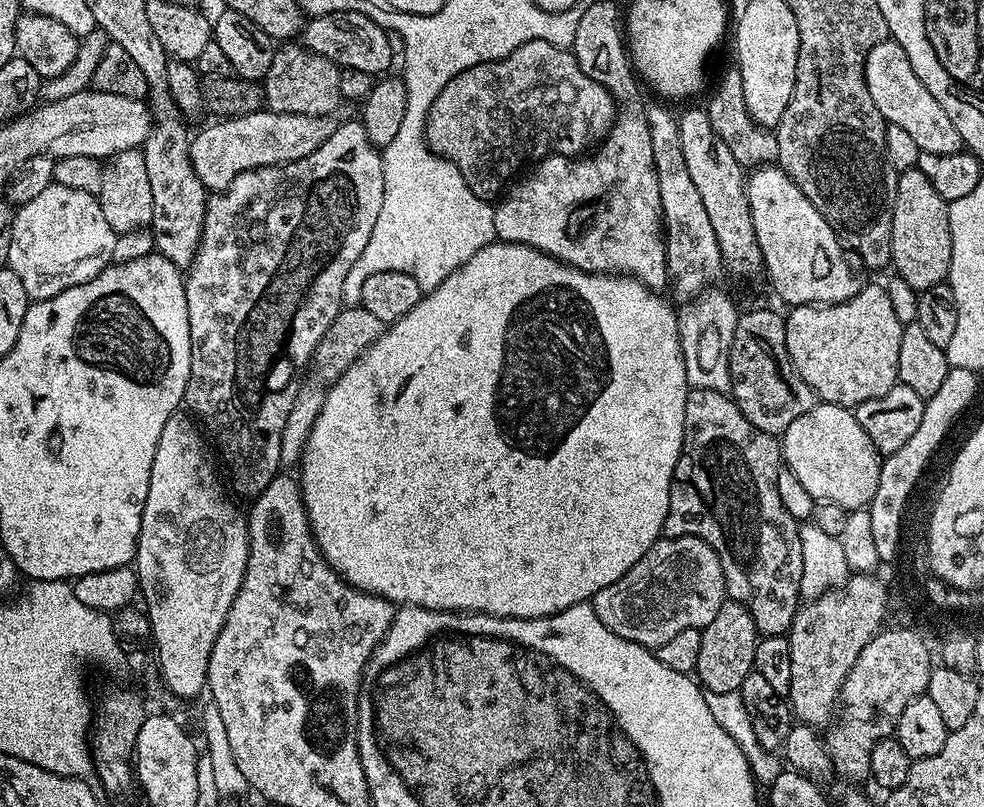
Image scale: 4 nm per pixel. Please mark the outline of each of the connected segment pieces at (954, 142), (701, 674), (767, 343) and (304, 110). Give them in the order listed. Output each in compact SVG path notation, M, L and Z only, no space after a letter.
M894 39L878 42L874 50L864 58L864 81L870 90L870 98L874 98L874 106L882 114L888 124L902 126L910 138L918 142L921 152L930 154L954 154L961 151L962 141L958 130L954 130L954 122L950 122L950 114L938 106L938 98L922 86L922 78L914 74L910 66L910 58L906 58L906 50Z
M726 598L718 614L714 614L710 626L700 629L700 633L702 647L698 654L695 679L710 692L739 692L742 682L746 682L746 674L753 672L756 666L758 633L750 610L746 610L746 606L736 600Z
M756 308L753 312L741 311L734 326L734 342L730 342L730 378L732 386L730 395L735 400L738 410L758 430L769 432L779 437L794 422L794 418L802 418L806 410L818 403L818 397L802 382L802 378L794 370L790 362L790 354L786 350L786 326L781 313L771 312L768 308Z
M288 42L283 46L277 47L274 54L274 62L270 62L270 70L264 75L262 87L264 87L264 96L268 99L267 107L273 112L285 112L286 114L310 114L311 116L328 116L337 111L336 107L342 104L340 91L338 90L338 74L340 68L330 58L322 58L322 54L314 54L309 48L305 48L303 43Z

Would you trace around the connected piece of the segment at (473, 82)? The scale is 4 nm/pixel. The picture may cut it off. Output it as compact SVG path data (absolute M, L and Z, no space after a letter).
M535 40L518 46L506 58L450 78L430 106L424 140L432 151L458 166L478 198L492 202L527 160L539 162L553 154L576 158L595 149L617 115L617 101L584 73L569 49Z

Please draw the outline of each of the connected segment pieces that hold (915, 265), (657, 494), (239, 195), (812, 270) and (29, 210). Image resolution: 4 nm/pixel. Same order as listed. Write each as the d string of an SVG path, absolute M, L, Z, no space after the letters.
M907 168L896 177L891 263L895 275L910 282L910 286L917 290L943 284L948 279L951 249L948 201L934 190L922 170Z
M493 242L470 257L462 267L454 270L432 292L421 295L420 301L402 318L391 321L379 338L367 348L357 360L327 389L328 397L310 430L304 447L304 455L298 465L298 483L306 506L308 521L312 527L312 537L320 547L326 562L347 584L358 590L369 592L391 600L397 606L411 606L416 610L430 609L435 612L485 612L487 616L513 616L515 620L542 620L555 618L559 612L567 612L576 604L591 601L598 590L606 590L610 582L618 582L654 542L661 539L666 514L670 506L670 486L676 463L680 461L680 451L684 441L686 422L686 398L690 385L686 378L686 362L680 345L680 322L677 309L672 309L663 300L659 291L646 287L633 276L622 276L606 272L583 272L569 264L563 264L537 248L525 244Z
M345 119L334 134L314 154L306 154L306 158L298 158L294 162L275 164L265 168L255 168L239 172L223 192L209 195L202 238L198 242L198 250L194 254L192 264L184 276L186 290L186 310L190 318L190 342L192 343L192 365L190 378L184 391L184 404L187 411L206 429L207 435L216 439L220 452L224 455L224 464L228 467L227 479L230 488L237 497L255 498L270 486L270 482L281 471L280 455L282 454L282 430L286 430L286 414L290 414L290 406L294 406L293 389L288 389L296 371L311 361L322 334L330 330L330 322L334 322L340 313L344 295L342 282L346 282L346 274L350 274L350 266L358 262L362 250L366 250L366 242L370 242L370 234L374 234L374 222L378 222L378 214L382 211L382 194L384 193L384 158L381 149L366 138L366 130L359 119Z
M779 166L755 169L746 183L750 218L754 218L754 234L762 250L764 272L777 298L785 300L788 306L837 304L854 298L862 280L856 277L853 261L830 222L814 210L814 202L794 186L792 179Z
M53 182L46 186L40 194L30 198L30 202L19 205L14 218L14 238L10 238L10 258L7 267L18 274L22 286L26 286L29 301L54 298L54 294L62 294L70 286L78 286L90 278L94 278L112 263L114 242L118 233L111 228L102 214L97 197L84 188L71 188L68 184Z

